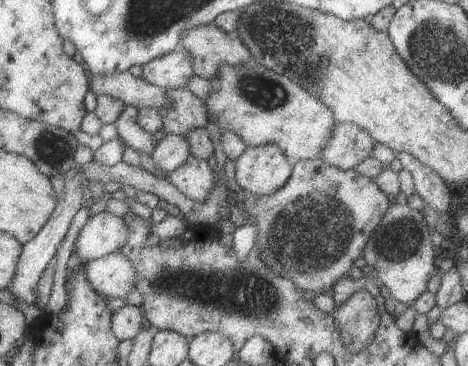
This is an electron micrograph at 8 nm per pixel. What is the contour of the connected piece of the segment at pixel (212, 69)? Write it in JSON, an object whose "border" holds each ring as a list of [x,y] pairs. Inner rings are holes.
{"border":[[[215,24],[189,28],[181,38],[180,48],[193,58],[193,72],[213,81],[221,64],[239,66],[253,56],[238,35],[232,35]]]}

